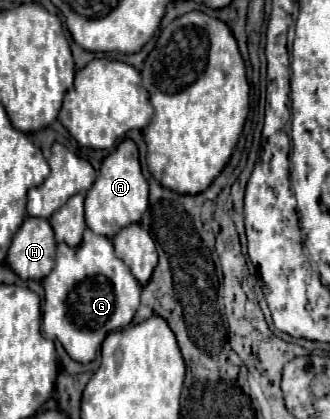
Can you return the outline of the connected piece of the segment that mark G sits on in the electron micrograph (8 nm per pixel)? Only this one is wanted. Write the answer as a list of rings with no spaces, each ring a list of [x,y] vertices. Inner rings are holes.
[[[89,228],[83,234],[79,246],[57,244],[55,266],[49,276],[43,278],[45,306],[42,306],[42,334],[57,338],[67,354],[77,362],[91,362],[111,330],[129,326],[137,308],[141,284],[131,274],[121,258],[113,252],[113,242],[107,236],[99,236]]]

